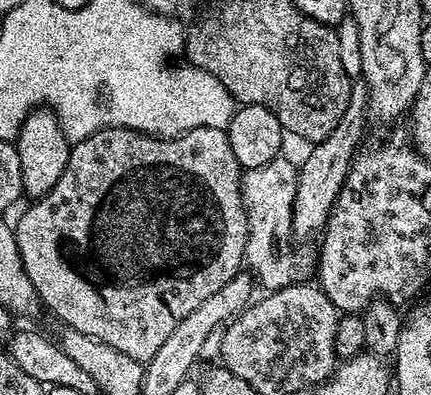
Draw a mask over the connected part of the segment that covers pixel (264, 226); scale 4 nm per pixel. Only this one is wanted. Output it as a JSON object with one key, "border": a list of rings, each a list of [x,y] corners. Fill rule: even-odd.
{"border":[[[277,157],[269,164],[261,168],[253,168],[242,175],[243,179],[243,207],[247,213],[247,243],[245,244],[245,256],[243,257],[246,269],[253,275],[254,281],[264,287],[264,291],[279,290],[282,286],[303,284],[307,278],[316,273],[317,266],[307,254],[294,254],[291,251],[290,238],[293,238],[293,223],[291,220],[291,203],[295,200],[297,184],[299,183],[299,171],[289,161]]]}

